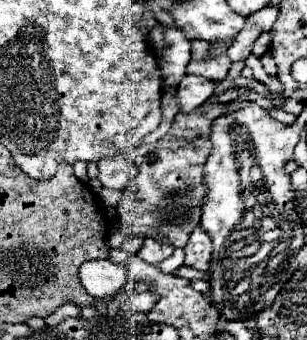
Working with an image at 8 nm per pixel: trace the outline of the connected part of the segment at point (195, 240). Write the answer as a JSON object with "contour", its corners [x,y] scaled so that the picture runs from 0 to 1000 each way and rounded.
{"contour":[[[638,668],[612,703],[612,721],[599,726],[599,744],[606,744],[606,768],[599,768],[606,785],[645,791],[645,797],[678,797],[684,762],[691,762],[684,697],[651,668]]]}

